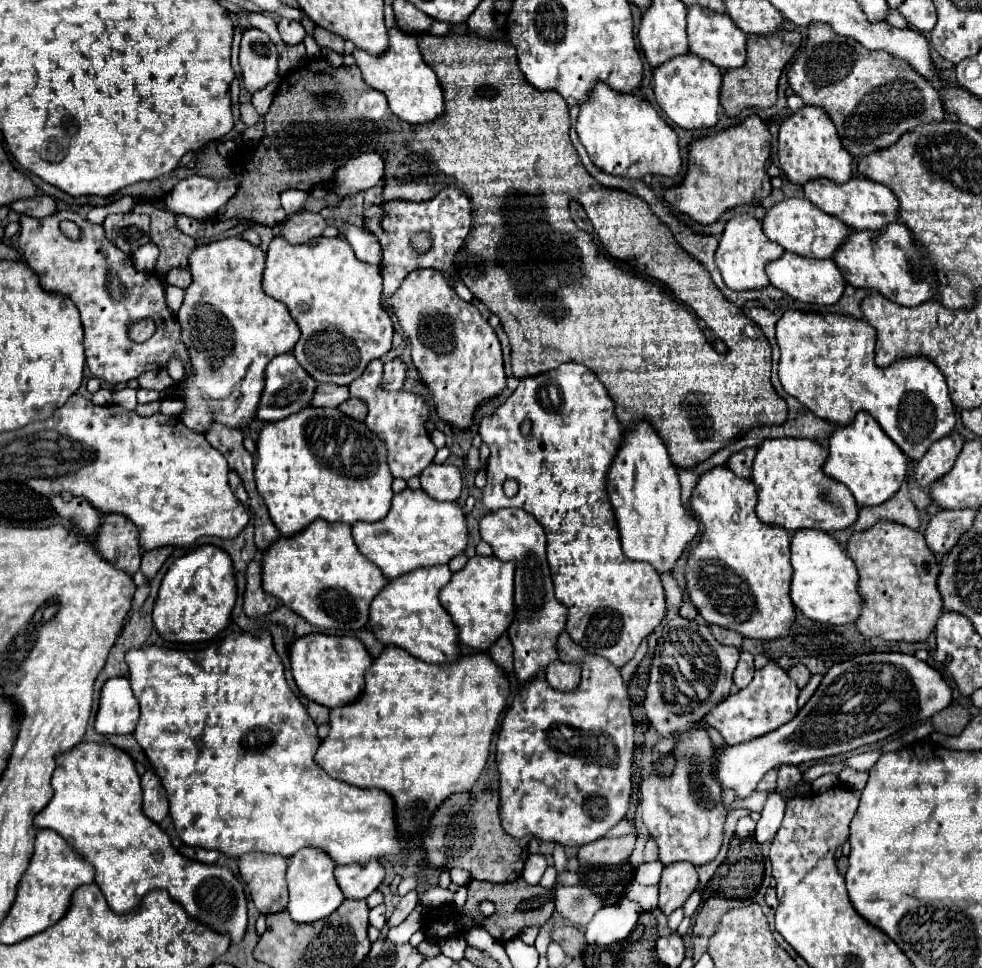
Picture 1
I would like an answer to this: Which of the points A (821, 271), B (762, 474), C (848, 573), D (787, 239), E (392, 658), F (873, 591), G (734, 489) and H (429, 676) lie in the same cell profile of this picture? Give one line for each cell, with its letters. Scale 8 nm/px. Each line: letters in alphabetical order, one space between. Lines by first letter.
A
B
C
D
E H
F
G

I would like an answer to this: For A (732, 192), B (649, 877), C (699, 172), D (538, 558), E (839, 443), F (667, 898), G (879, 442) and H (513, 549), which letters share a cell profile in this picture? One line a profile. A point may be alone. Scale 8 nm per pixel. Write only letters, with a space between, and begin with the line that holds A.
A C
B
D H
E G
F

